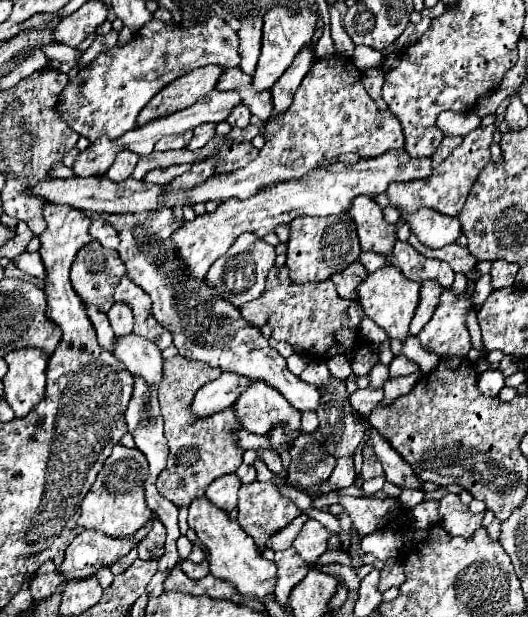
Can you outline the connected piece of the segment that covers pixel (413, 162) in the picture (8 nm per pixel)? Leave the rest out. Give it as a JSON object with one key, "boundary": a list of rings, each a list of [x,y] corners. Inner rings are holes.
{"boundary":[[[401,151],[399,155],[385,153],[383,157],[369,157],[359,159],[355,165],[333,163],[331,169],[315,169],[303,177],[303,181],[291,181],[291,185],[271,185],[271,189],[261,189],[249,199],[231,199],[217,207],[213,213],[205,213],[195,217],[191,223],[183,223],[177,231],[173,231],[171,241],[177,243],[177,261],[181,261],[183,271],[193,279],[203,279],[207,269],[217,261],[227,249],[235,243],[235,239],[245,233],[253,231],[257,237],[265,237],[277,225],[287,225],[291,219],[299,215],[339,215],[349,209],[351,199],[357,195],[377,195],[387,189],[393,181],[413,181],[431,175],[431,158],[411,157],[409,153]]]}

